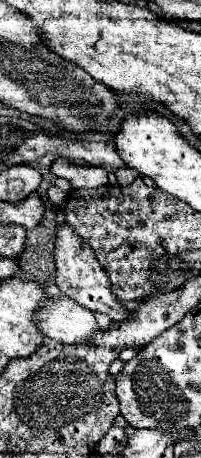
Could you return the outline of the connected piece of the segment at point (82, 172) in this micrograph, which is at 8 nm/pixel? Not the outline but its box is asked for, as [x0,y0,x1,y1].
[50,158,108,188]

